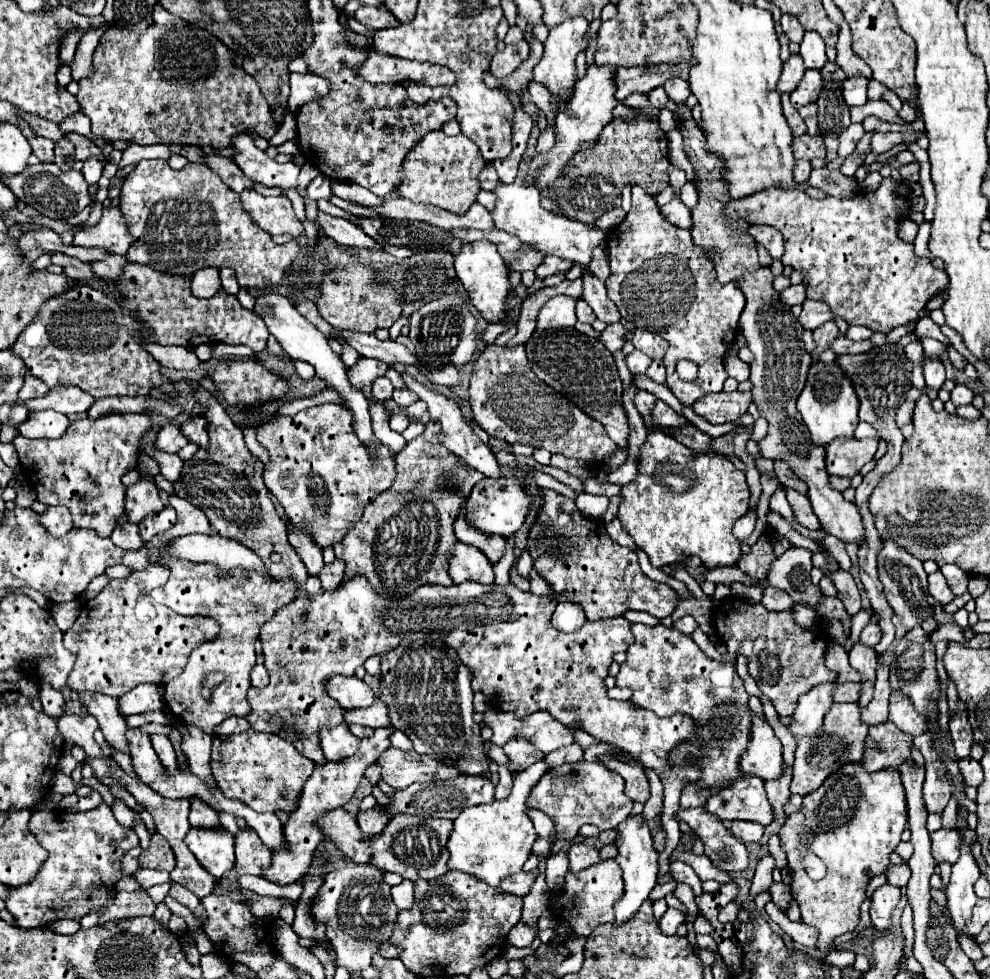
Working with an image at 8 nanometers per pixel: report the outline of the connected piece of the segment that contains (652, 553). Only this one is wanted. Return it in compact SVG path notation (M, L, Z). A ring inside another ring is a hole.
M648 432L648 440L640 452L640 472L630 484L622 486L620 494L624 496L618 510L622 528L634 538L638 548L648 554L654 568L684 562L688 556L698 556L708 570L734 566L740 560L742 550L738 538L732 534L732 528L734 522L748 512L750 486L746 482L746 474L736 470L726 456L698 456L664 432Z

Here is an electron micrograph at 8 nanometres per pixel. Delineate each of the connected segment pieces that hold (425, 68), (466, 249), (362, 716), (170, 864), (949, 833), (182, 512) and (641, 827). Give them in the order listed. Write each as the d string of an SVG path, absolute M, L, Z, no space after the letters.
M374 48L368 50L368 58L358 66L356 74L370 84L380 82L420 82L428 86L452 86L456 74L444 66L402 60L390 54L380 54Z
M478 240L478 242L462 244L460 254L454 256L454 268L456 268L456 274L458 274L460 282L468 290L474 308L486 320L500 322L502 318L506 318L504 304L506 304L508 290L510 290L510 284L508 284L508 268L506 268L502 256L496 250L496 244L492 244L490 240Z
M376 700L372 706L368 708L358 708L358 710L350 710L344 712L344 722L348 724L362 724L362 726L370 726L370 728L380 728L380 726L392 726L390 724L390 716L388 716L388 708L384 706L382 700Z
M154 834L150 840L150 846L146 850L142 850L142 854L138 856L138 864L142 868L172 872L176 862L174 862L174 852L168 846L168 840L160 838L160 834Z
M944 830L932 834L932 856L936 862L950 862L954 864L958 860L958 842L960 836L956 830Z
M170 496L170 506L178 514L176 526L172 526L172 530L168 530L164 534L158 534L156 538L152 538L152 542L148 542L148 546L152 548L152 558L156 558L158 556L158 548L164 546L166 542L170 542L172 538L186 536L186 534L196 534L196 532L212 534L208 518L200 510L196 510L196 506L192 506L190 502L186 502L186 500L178 498L178 496Z
M640 816L626 818L618 826L618 832L620 832L620 838L618 838L618 856L616 856L616 862L620 864L620 868L624 872L624 896L614 906L614 924L616 926L624 926L636 914L636 910L642 906L642 902L648 900L652 888L656 886L658 852L652 846L652 836L650 836L648 824Z

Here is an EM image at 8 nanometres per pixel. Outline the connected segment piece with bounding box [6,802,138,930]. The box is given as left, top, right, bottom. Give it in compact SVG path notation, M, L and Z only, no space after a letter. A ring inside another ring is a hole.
M100 804L86 812L46 810L34 812L30 830L38 842L48 850L48 860L42 864L38 876L20 888L12 888L6 898L8 912L24 930L40 924L52 924L60 918L80 920L84 914L104 904L116 880L122 878L120 860L126 850L138 846L138 836L132 828L122 826L108 804Z

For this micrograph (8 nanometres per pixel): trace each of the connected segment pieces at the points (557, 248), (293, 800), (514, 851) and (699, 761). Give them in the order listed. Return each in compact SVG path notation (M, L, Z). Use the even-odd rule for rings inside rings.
M498 182L492 192L496 196L496 208L492 210L496 228L518 236L522 242L536 244L544 254L554 254L560 258L568 258L576 264L588 266L594 246L598 246L606 238L602 230L592 230L582 222L572 222L566 216L546 212L540 206L540 192L534 186L524 186L518 182Z
M246 730L230 736L214 736L212 740L212 774L226 798L236 798L256 812L294 812L304 782L314 770L314 762L296 754L284 738L266 732Z
M540 760L528 770L514 776L514 788L506 800L496 800L492 804L480 804L462 810L460 816L454 820L454 830L448 840L448 870L472 874L490 886L498 886L506 876L520 872L526 858L530 856L532 844L538 838L532 820L526 814L526 798L532 786L536 786L536 782L540 782L542 774L546 772L548 764L546 760Z
M632 624L632 634L636 642L628 648L628 658L620 666L620 672L616 676L616 686L626 686L632 690L632 702L644 710L652 710L658 716L672 716L676 712L688 714L694 720L694 740L686 740L684 744L676 746L672 754L668 756L670 764L684 766L684 764L696 764L700 770L700 778L696 780L696 786L702 788L728 788L736 778L740 778L740 754L748 748L748 738L752 736L752 710L748 708L748 692L744 690L744 682L736 674L736 666L732 662L716 662L708 658L698 644L678 632L676 628L666 628L662 624L658 626L644 626L644 624Z

